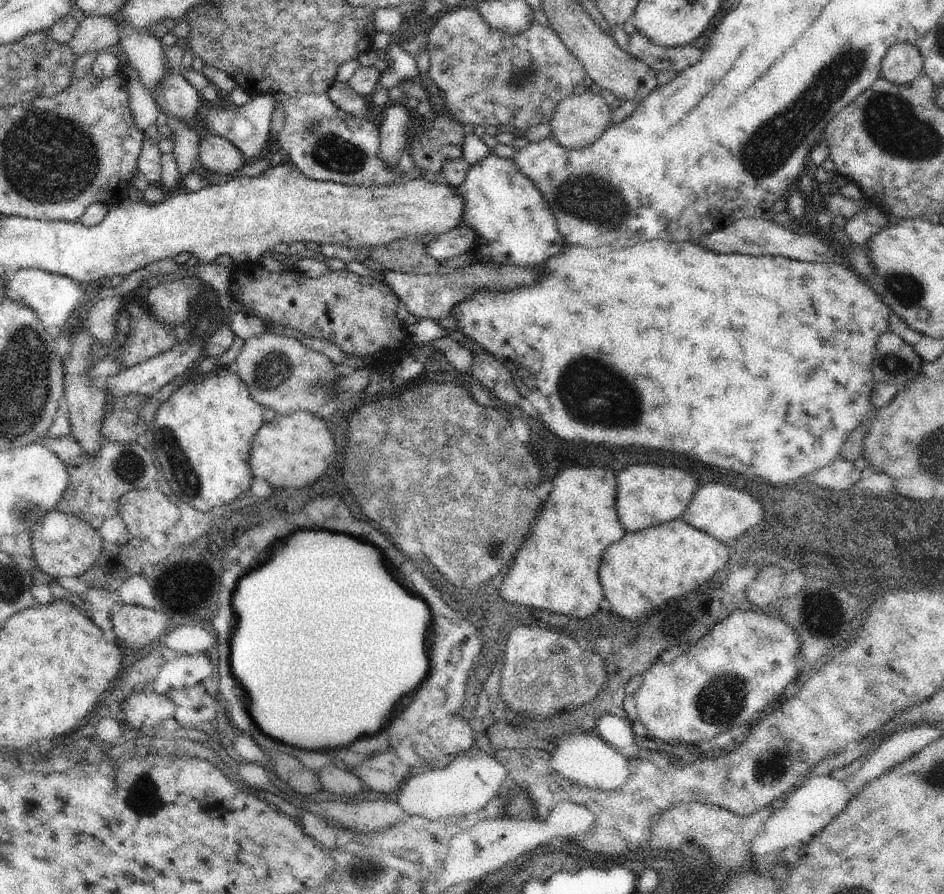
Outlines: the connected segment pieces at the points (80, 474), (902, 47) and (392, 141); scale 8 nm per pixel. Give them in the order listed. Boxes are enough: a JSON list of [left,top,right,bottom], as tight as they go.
[[42,433,160,530],[879,43,923,85],[379,101,410,165]]

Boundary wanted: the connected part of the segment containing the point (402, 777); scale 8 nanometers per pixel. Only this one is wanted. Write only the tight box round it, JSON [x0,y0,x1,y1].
[350,751,416,793]

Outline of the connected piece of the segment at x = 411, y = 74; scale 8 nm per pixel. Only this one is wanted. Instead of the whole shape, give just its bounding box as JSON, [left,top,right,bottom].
[372,44,418,94]

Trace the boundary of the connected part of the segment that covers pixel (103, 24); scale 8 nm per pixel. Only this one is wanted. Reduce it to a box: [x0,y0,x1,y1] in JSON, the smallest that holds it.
[68,15,122,57]

